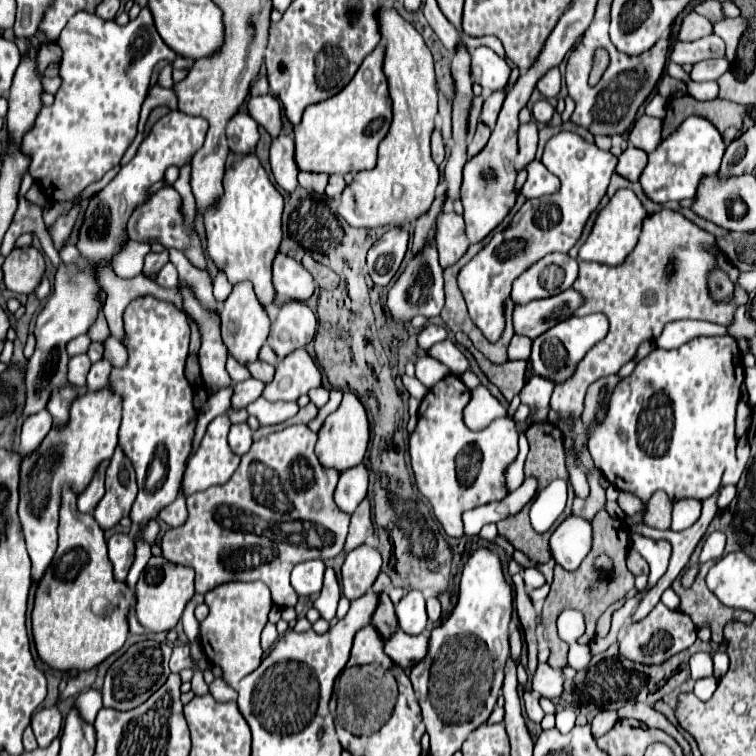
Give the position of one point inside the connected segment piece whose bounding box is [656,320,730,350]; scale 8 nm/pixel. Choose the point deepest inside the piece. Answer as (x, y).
(675, 334)

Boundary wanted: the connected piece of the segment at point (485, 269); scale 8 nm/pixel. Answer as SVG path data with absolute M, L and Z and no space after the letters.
M570 132L570 192L562 190L562 194L558 192L526 202L514 216L512 224L502 234L494 234L492 240L460 270L458 286L468 304L468 314L490 342L496 342L504 332L504 306L510 298L514 278L546 254L570 252L570 248L580 240L590 214L604 198L616 162L614 154L604 152L596 144L588 144L578 134Z

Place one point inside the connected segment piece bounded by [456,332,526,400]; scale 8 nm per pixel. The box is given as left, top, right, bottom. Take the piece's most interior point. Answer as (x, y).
(509, 377)

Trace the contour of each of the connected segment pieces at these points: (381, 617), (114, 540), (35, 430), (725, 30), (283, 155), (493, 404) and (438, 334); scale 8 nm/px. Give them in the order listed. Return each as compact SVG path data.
M386 592L380 594L380 604L374 612L374 620L372 624L378 628L378 632L386 638L390 638L396 630L398 630L398 618L396 618L396 610L394 604L390 600L390 596Z
M114 534L108 540L108 554L114 566L114 578L118 582L124 582L134 560L134 542L128 534Z
M42 410L34 416L28 416L22 424L20 454L22 456L32 454L42 444L42 438L50 432L50 428L52 428L52 420L50 420L50 414L46 414L46 410Z
M738 16L738 18L726 18L722 22L714 24L714 34L718 34L726 42L726 58L734 62L734 50L738 46L738 40L748 28L748 20Z
M278 136L272 140L270 148L270 164L272 164L272 174L274 180L280 188L286 192L294 192L298 188L298 166L294 162L294 138L292 136Z
M486 386L472 390L472 398L464 408L464 422L470 430L484 430L492 420L502 418L502 404Z
M426 326L422 332L420 332L420 336L418 336L418 344L420 344L420 348L422 350L430 350L430 346L434 346L434 344L438 344L438 342L444 342L448 338L448 332L446 332L446 328L442 328L442 326Z

